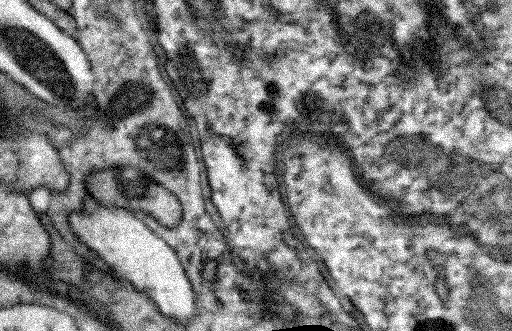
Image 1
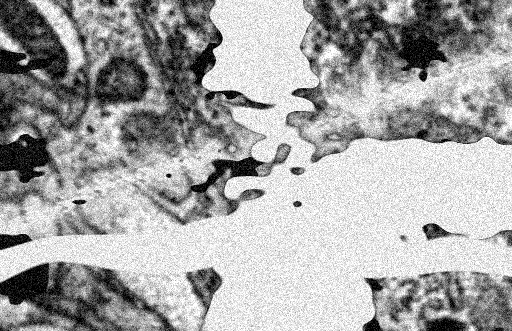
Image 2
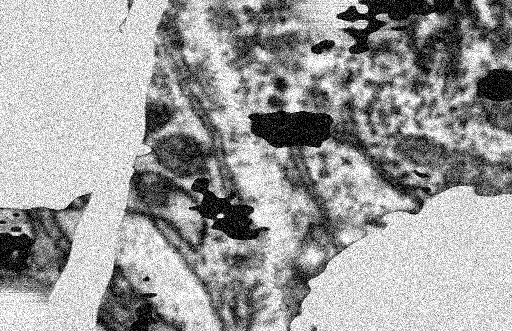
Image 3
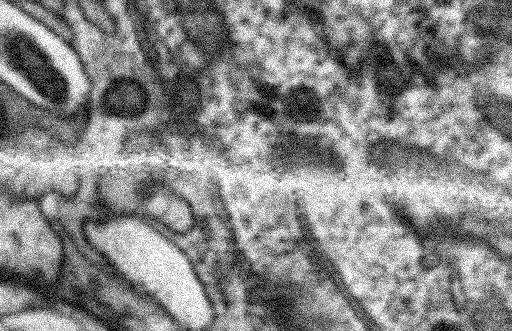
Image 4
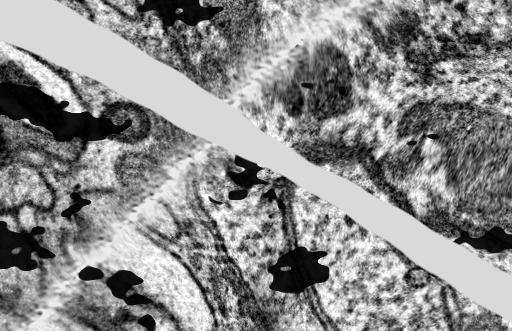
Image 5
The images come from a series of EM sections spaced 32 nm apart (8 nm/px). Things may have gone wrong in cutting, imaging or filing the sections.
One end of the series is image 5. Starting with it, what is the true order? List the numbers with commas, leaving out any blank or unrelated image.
5, 4, 2, 1, 3

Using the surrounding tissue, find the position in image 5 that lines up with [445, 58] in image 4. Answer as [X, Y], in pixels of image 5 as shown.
[475, 35]

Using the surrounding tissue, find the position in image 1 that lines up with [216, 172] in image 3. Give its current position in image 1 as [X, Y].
[194, 165]

